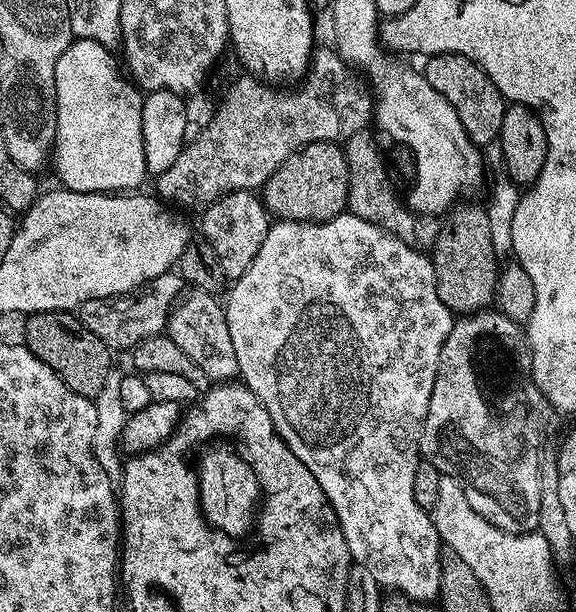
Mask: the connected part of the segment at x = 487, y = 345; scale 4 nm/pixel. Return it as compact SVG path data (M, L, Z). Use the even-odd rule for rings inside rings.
M482 311L462 316L454 320L451 335L447 335L443 351L439 355L439 367L427 407L427 419L421 428L421 456L424 460L433 462L442 475L453 477L460 483L463 495L467 495L467 503L471 503L471 507L475 507L475 511L479 511L483 519L508 533L532 533L539 523L539 461L543 450L541 428L544 427L549 413L551 414L549 400L541 394L533 381L533 354L529 352L529 342L522 326L496 311Z

